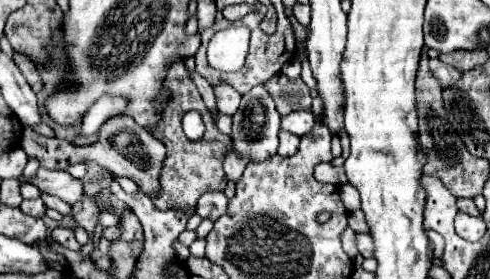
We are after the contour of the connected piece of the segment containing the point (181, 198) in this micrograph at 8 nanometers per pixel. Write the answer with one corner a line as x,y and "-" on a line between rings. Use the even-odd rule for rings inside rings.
167,79
165,87
171,91
171,101
167,101
167,109
163,111
163,121
153,129
153,135
165,143
167,147
167,161
163,165
161,173
161,193
153,203
161,209
175,209
175,211
193,211
197,205
197,199
207,191
223,191
227,185
227,177
223,173
223,149
231,145
231,139
217,131
215,123
211,121
211,115
207,113
207,107
203,105
203,99
195,87
195,83
187,79
-
187,111
199,111
205,121
205,135
199,141
189,141
183,133
181,119

